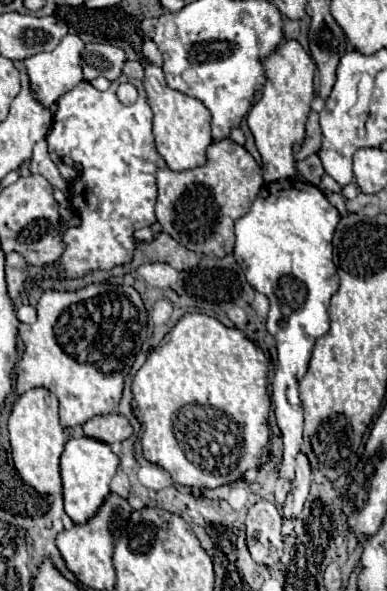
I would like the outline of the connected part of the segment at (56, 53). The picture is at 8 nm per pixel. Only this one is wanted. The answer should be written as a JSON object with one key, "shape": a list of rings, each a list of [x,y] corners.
{"shape":[[[64,36],[62,42],[50,50],[50,52],[40,52],[34,54],[26,60],[22,60],[26,72],[28,72],[28,80],[30,80],[30,90],[36,96],[36,100],[48,108],[52,102],[56,102],[62,94],[66,94],[70,88],[74,88],[78,82],[82,82],[82,68],[80,68],[80,52],[82,52],[82,40],[78,36]]]}

